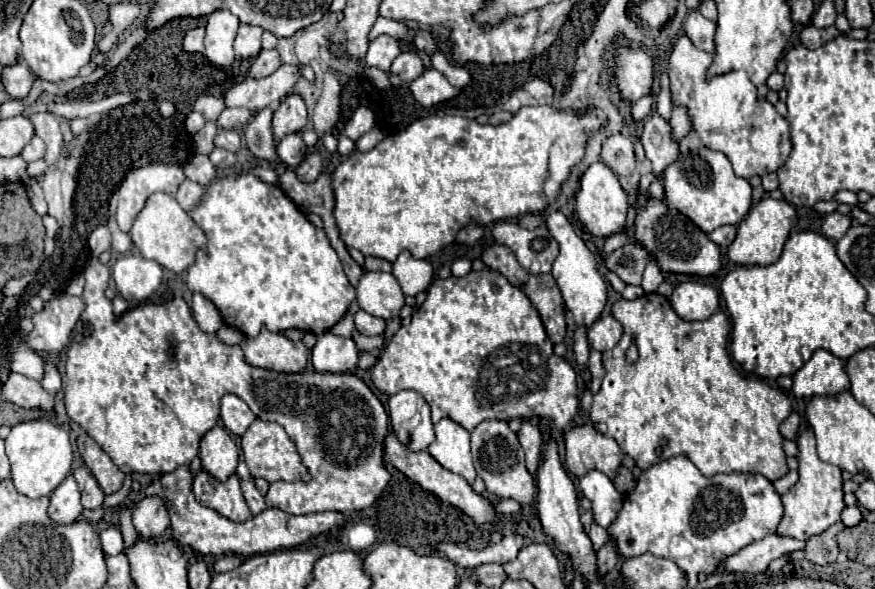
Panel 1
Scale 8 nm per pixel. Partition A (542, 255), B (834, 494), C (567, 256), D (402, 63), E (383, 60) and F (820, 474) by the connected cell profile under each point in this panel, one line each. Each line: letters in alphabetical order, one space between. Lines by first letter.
A
B F
C
D
E

